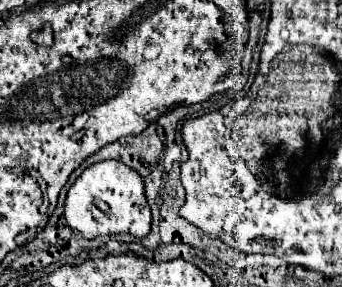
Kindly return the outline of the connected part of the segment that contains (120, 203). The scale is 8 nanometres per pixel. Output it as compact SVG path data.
M100 161L90 165L68 189L64 219L68 227L78 231L84 239L116 233L129 233L138 239L146 237L150 233L152 215L144 197L142 177L118 161Z

